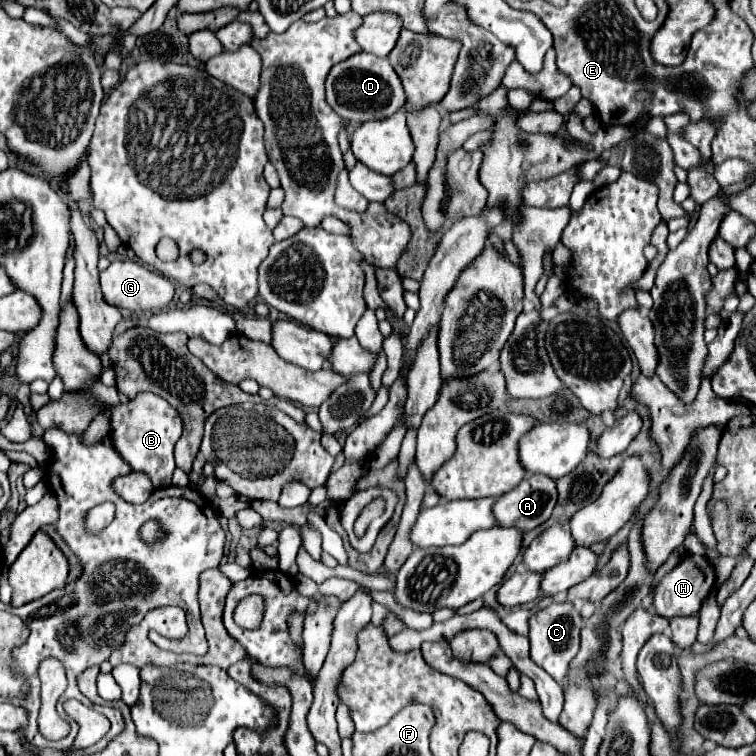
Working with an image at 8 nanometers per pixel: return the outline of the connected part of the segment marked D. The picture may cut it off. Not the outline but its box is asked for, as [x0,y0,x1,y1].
[327,51,405,123]

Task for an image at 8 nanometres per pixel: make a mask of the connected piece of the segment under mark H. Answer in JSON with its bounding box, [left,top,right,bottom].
[653,557,715,619]

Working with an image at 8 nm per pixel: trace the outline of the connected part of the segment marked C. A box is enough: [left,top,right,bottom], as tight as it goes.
[529,603,583,681]

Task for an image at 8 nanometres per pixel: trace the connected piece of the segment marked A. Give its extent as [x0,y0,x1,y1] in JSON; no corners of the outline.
[493,475,557,531]

